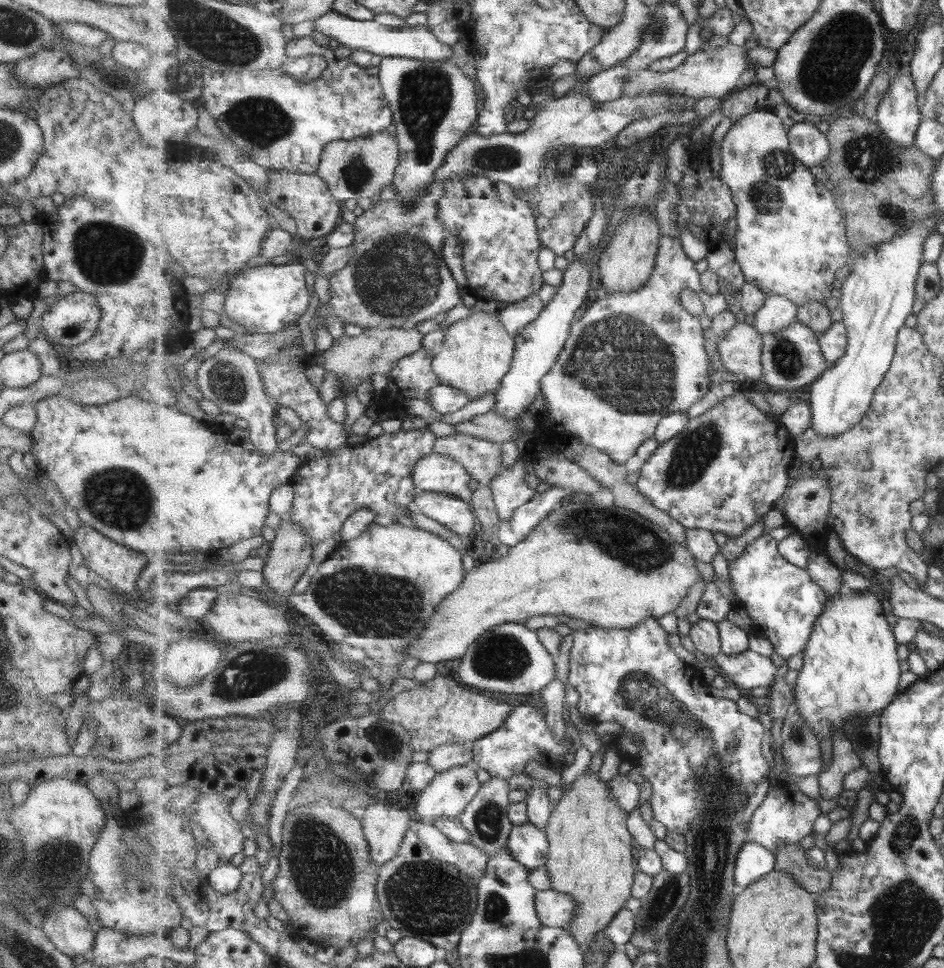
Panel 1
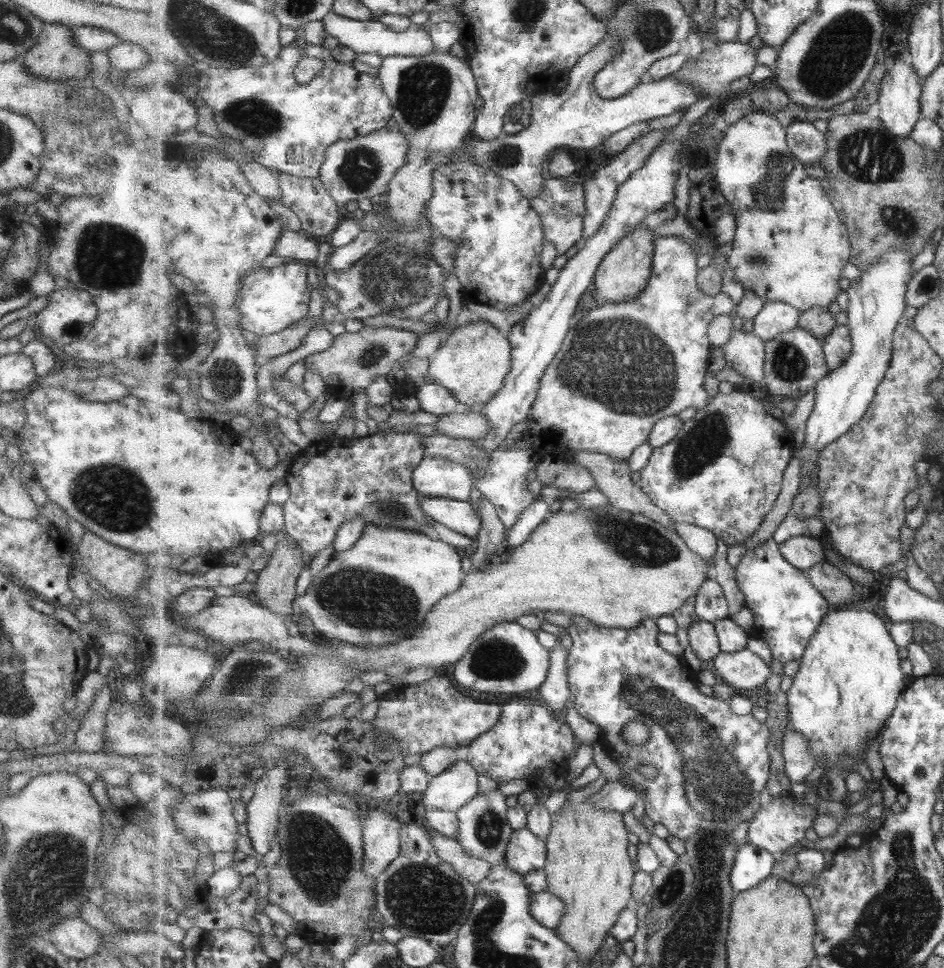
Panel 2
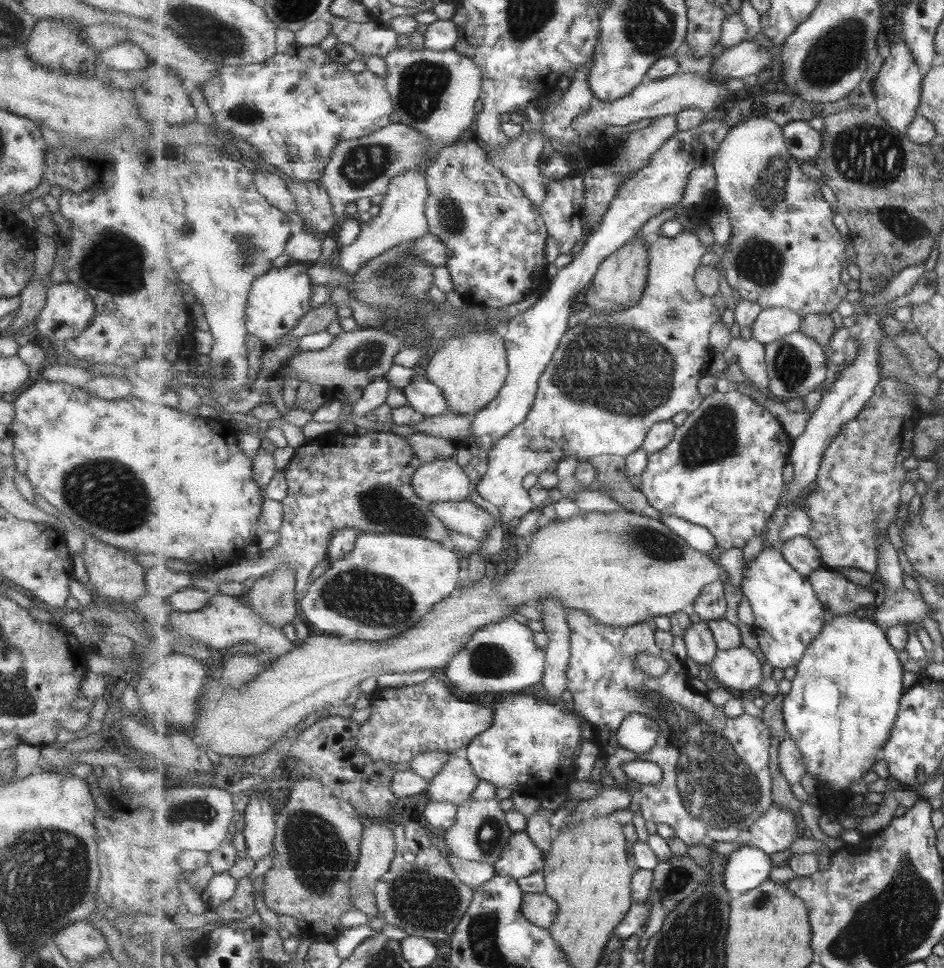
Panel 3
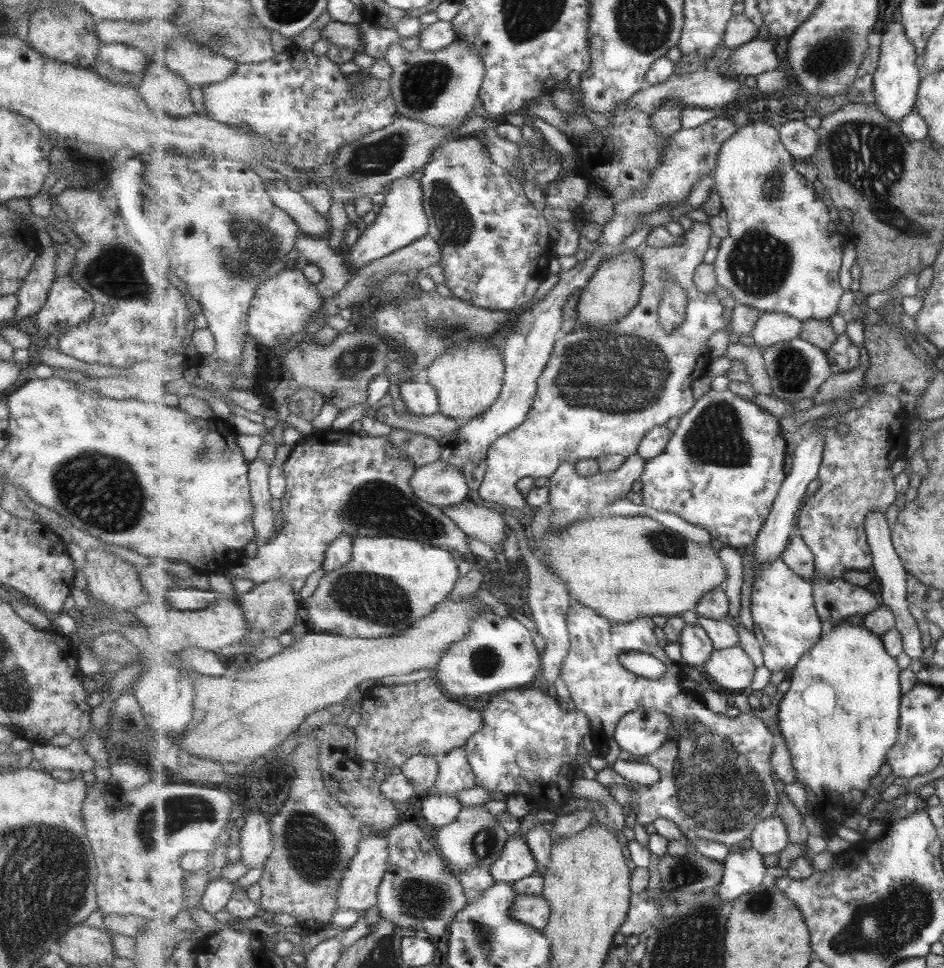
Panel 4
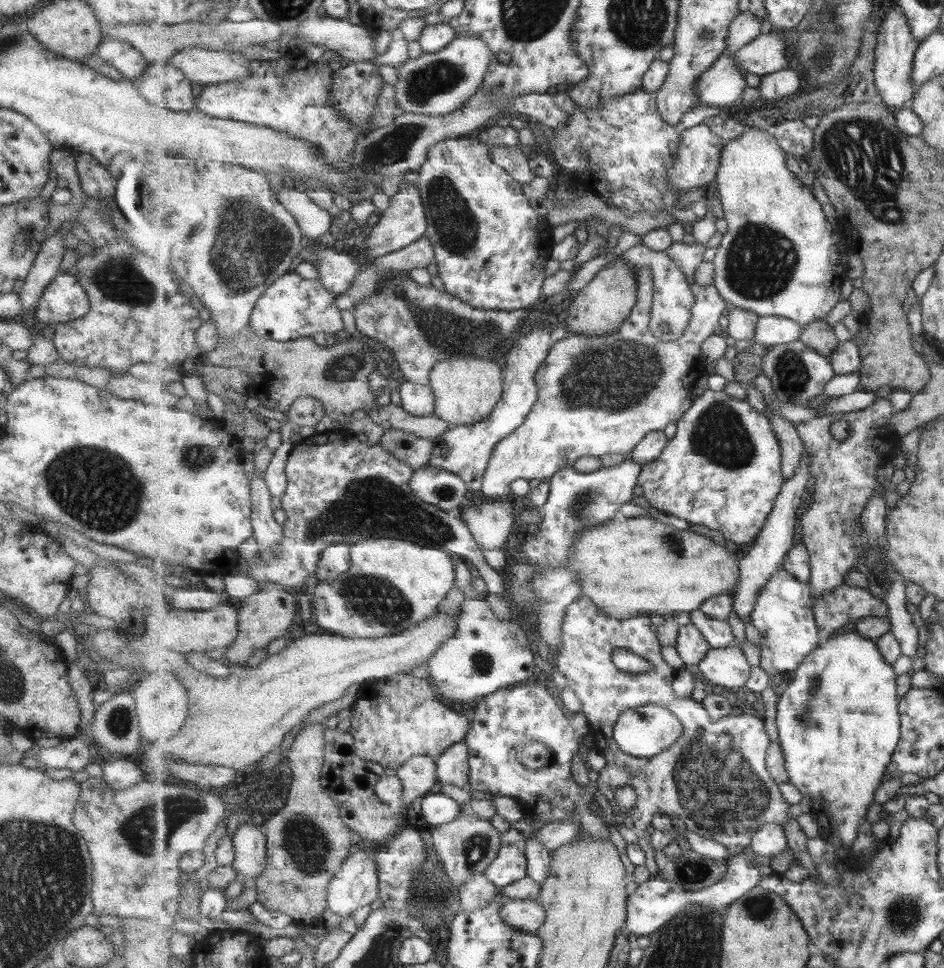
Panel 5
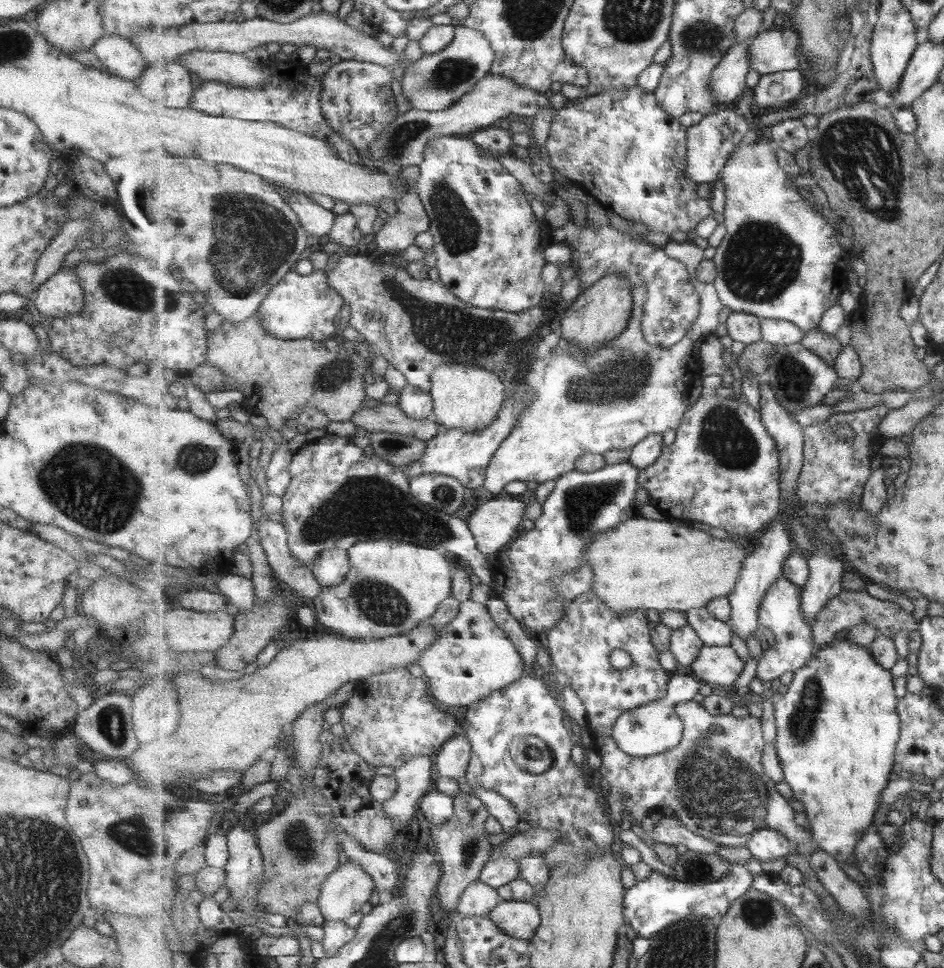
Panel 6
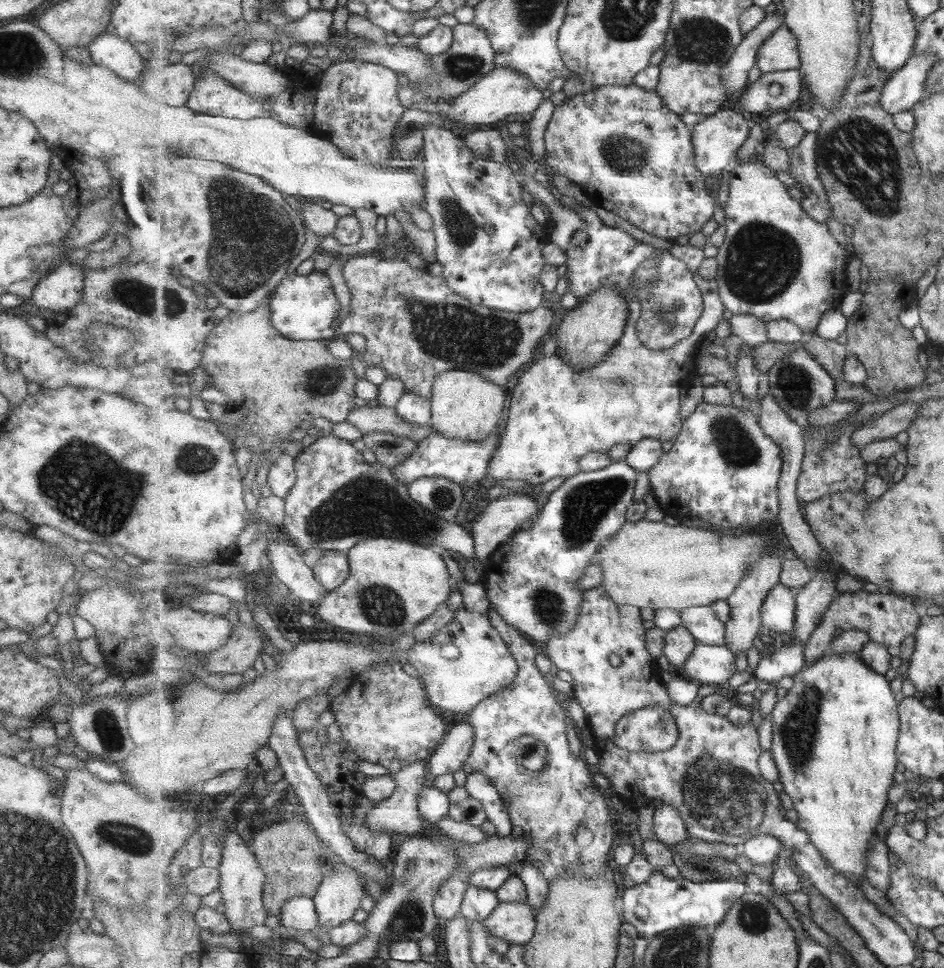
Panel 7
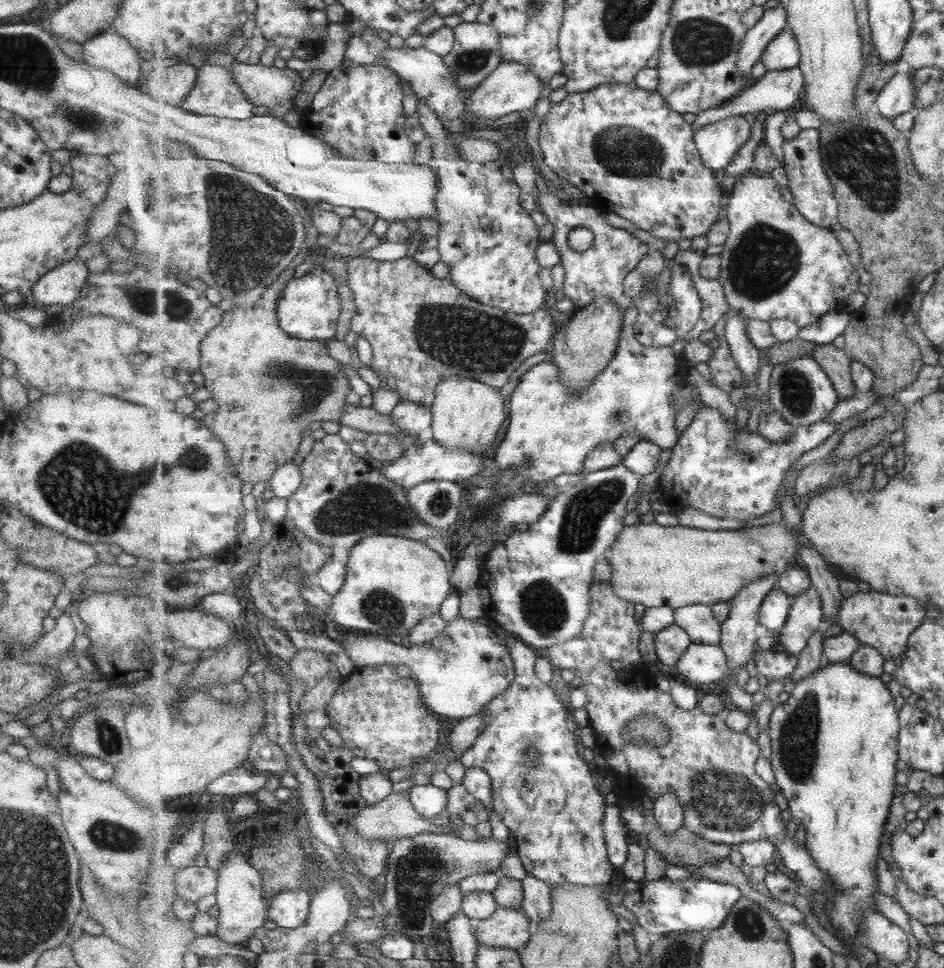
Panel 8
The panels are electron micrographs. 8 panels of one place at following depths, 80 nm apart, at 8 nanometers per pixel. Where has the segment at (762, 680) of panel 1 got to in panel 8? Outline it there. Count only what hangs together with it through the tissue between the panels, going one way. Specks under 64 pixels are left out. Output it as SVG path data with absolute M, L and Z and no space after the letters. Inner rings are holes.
M691 644L689 650L681 658L681 661L676 665L679 676L683 676L684 682L689 682L694 686L700 684L711 684L711 682L719 682L725 680L725 676L729 674L730 658L727 657L722 646L711 644Z

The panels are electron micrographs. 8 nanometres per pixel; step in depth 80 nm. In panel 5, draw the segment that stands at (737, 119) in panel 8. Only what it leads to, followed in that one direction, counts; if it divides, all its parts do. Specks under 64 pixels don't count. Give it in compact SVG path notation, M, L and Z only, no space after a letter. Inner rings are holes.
M718 114L714 118L707 118L703 124L682 130L679 153L675 155L674 166L669 169L669 184L681 194L687 194L691 188L706 188L709 182L716 182L722 159L721 151L729 143L739 139L749 130L739 120L728 114Z

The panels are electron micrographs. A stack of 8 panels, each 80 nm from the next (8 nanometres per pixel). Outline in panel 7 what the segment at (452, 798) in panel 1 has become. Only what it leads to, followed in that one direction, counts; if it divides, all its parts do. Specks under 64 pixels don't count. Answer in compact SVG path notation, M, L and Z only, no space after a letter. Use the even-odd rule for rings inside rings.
M469 721L454 726L443 738L438 750L429 758L428 774L423 785L430 787L438 776L455 774L466 763L475 747L475 730Z

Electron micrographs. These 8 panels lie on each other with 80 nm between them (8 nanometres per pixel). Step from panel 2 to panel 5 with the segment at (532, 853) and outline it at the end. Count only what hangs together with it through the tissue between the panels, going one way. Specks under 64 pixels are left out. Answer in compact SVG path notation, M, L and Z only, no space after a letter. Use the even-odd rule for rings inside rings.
M505 845L500 848L497 858L489 865L484 872L487 879L493 883L499 890L525 879L527 874L527 857L525 853L521 853L516 845Z

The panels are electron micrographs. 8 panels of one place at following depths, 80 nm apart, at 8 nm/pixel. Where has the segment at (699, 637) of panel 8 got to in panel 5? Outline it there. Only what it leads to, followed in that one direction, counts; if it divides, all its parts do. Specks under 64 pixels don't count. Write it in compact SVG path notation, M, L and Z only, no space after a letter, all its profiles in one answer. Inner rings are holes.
M700 609L690 613L692 624L699 628L711 648L728 648L735 644L735 633L729 622L716 620L705 615Z

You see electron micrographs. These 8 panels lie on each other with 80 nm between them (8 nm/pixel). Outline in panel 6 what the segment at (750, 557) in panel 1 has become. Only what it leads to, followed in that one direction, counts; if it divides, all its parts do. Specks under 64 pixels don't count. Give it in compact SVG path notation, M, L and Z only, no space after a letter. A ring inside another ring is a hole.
M786 576L780 579L772 587L765 599L763 599L761 611L759 611L759 624L769 629L773 634L775 643L765 648L759 661L758 678L767 685L770 680L781 678L785 672L798 672L807 665L814 656L815 636L813 627L807 623L807 617L803 615L803 590L804 588L794 584Z

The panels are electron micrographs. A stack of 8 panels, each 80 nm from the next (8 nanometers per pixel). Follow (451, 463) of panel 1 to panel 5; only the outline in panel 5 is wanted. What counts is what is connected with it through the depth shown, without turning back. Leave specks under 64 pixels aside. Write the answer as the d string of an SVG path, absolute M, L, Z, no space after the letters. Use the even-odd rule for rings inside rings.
M433 466L417 469L410 487L423 502L438 506L450 514L459 513L465 506L469 489L461 476Z

